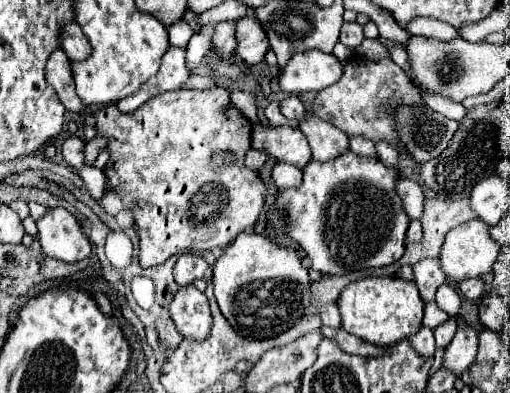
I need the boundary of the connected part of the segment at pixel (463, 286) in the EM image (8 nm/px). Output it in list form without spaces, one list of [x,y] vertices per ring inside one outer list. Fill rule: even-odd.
[[[475,277],[475,279],[467,279],[467,281],[461,281],[459,283],[459,289],[461,293],[467,297],[467,299],[473,299],[477,301],[481,295],[483,295],[483,279],[481,277]]]

